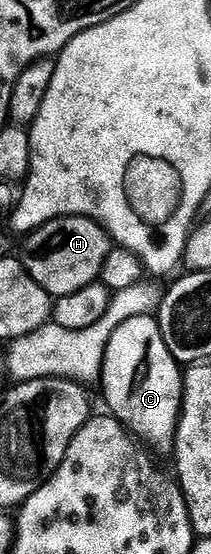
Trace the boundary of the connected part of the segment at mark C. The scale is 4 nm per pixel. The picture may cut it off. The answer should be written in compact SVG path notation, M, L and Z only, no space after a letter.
M137 315L117 326L106 347L101 377L108 411L157 454L170 455L174 451L182 415L183 377L182 367L166 346L154 315Z

